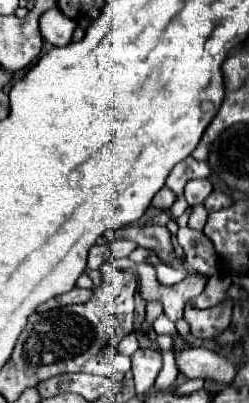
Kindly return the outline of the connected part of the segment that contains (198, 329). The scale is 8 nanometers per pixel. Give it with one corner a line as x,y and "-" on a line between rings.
227,299
215,307
209,307
209,309
199,309
189,303
185,307
185,319
191,325
191,335
195,335
199,339
221,335
229,327
231,309
233,309
231,299

